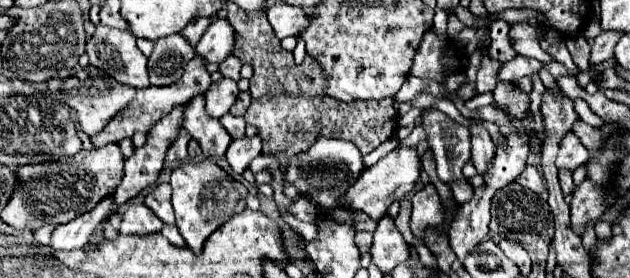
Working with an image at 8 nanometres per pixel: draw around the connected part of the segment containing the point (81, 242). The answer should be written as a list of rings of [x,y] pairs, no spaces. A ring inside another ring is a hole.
[[[107,197],[101,201],[101,205],[97,205],[91,213],[85,213],[81,217],[77,217],[71,223],[59,225],[53,233],[51,233],[51,243],[49,247],[57,249],[57,251],[71,251],[71,249],[83,249],[87,245],[89,235],[93,233],[93,229],[97,227],[97,223],[101,221],[101,217],[105,217],[105,211],[109,211],[113,205],[113,197]]]

